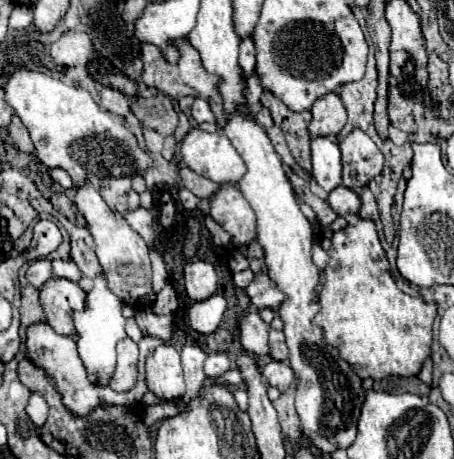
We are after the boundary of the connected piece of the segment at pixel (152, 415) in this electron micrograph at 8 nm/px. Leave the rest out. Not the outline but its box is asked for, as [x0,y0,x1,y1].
[144,405,180,425]

